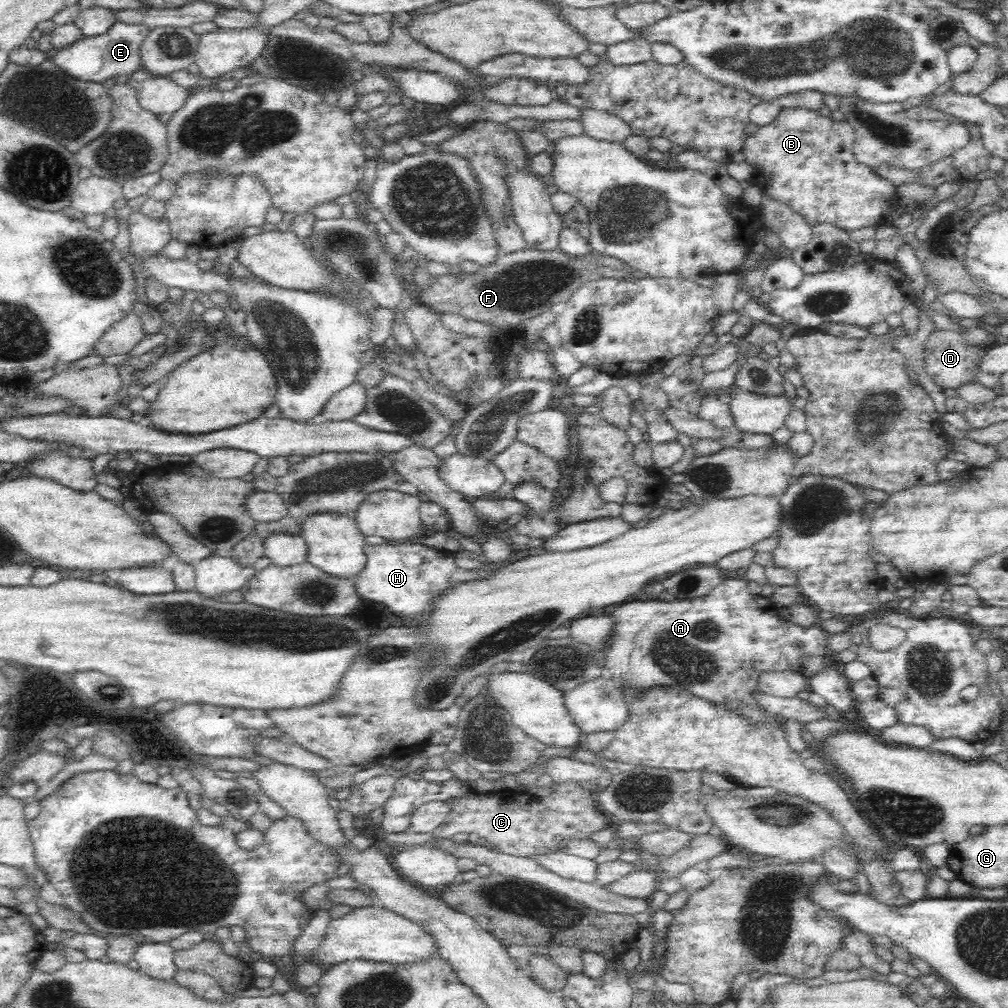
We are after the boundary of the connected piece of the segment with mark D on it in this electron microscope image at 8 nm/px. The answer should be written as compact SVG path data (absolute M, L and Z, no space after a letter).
M935 330L929 340L927 355L925 356L926 370L937 386L943 390L958 390L969 383L978 383L978 378L982 374L979 369L979 360L981 359L983 348L970 345L964 336L953 331Z

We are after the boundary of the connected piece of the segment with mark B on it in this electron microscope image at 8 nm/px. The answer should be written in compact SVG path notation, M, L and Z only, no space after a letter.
M795 108L782 110L772 124L759 127L745 140L743 149L745 162L752 166L752 182L758 182L776 200L787 204L802 215L811 226L829 224L849 232L864 226L874 226L886 208L895 208L896 189L865 164L860 164L853 153L854 129L846 121L834 121L815 110Z

